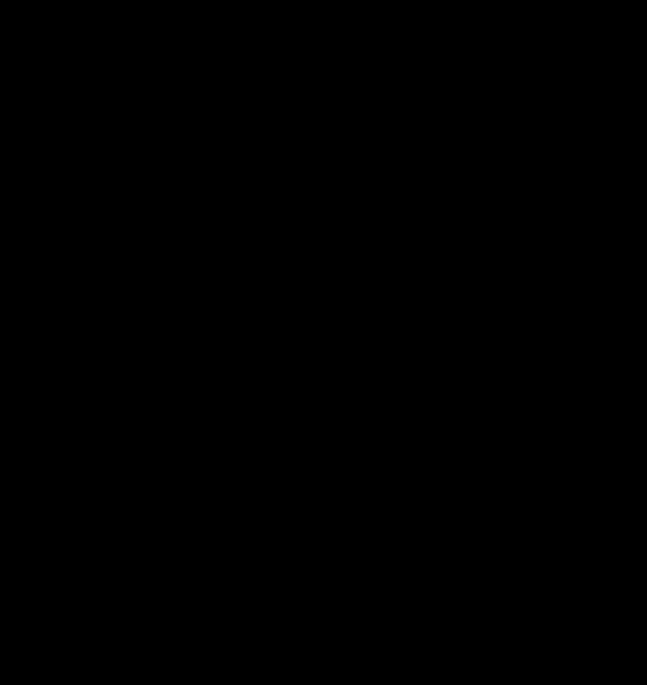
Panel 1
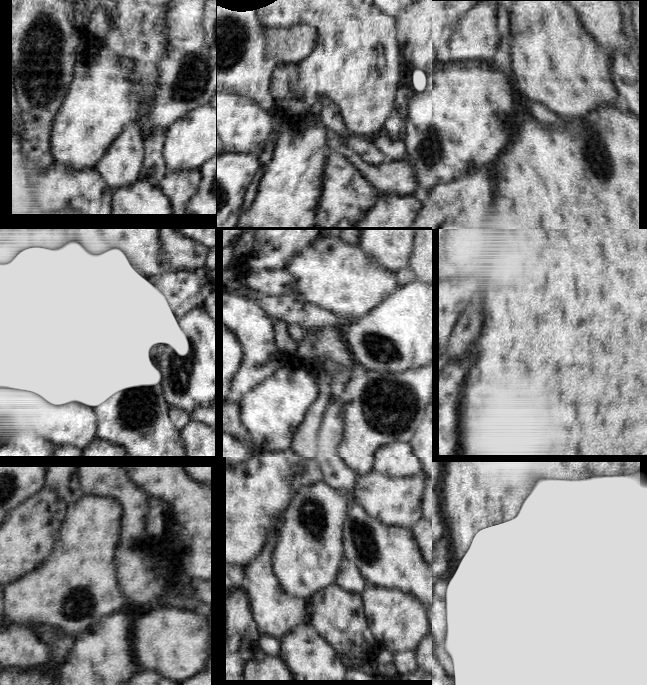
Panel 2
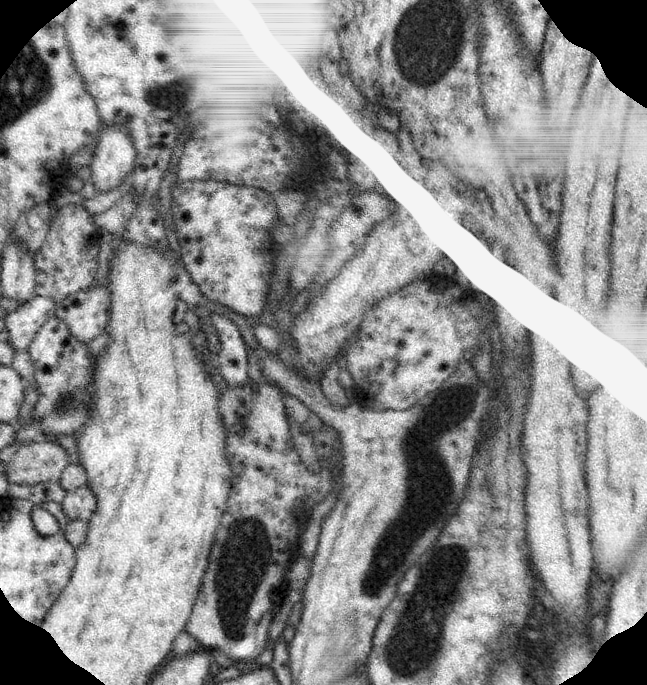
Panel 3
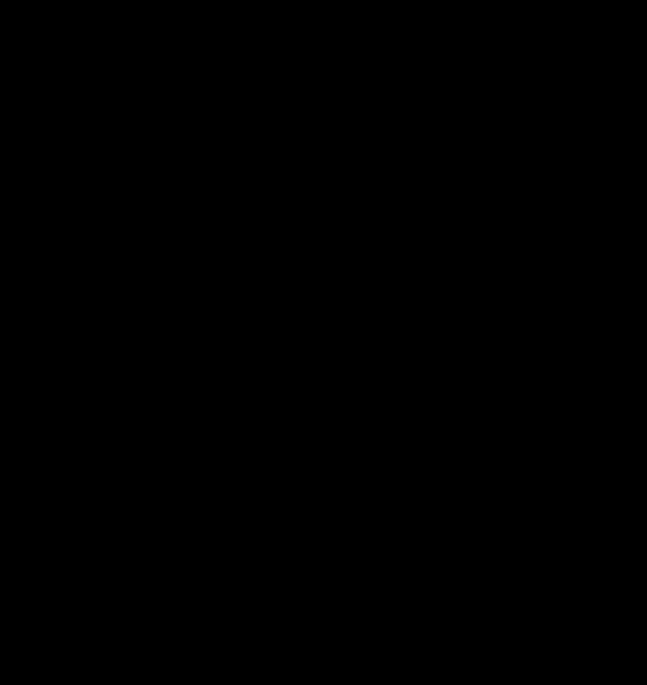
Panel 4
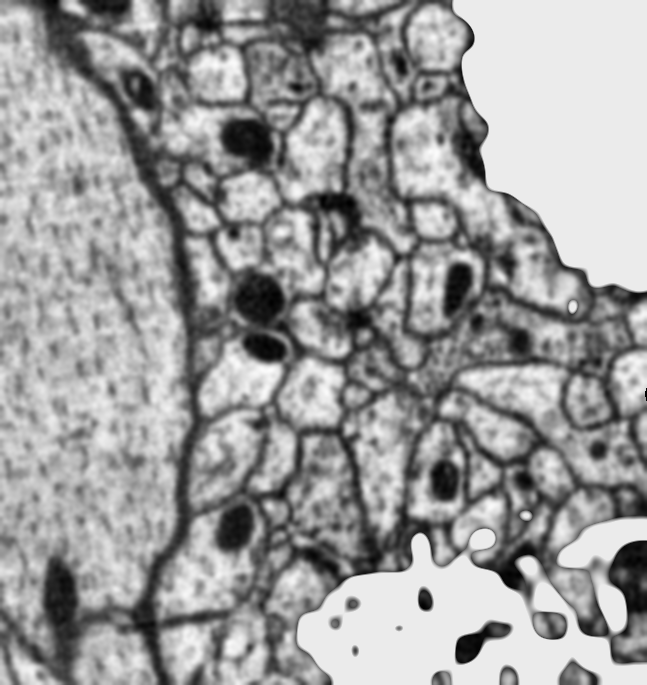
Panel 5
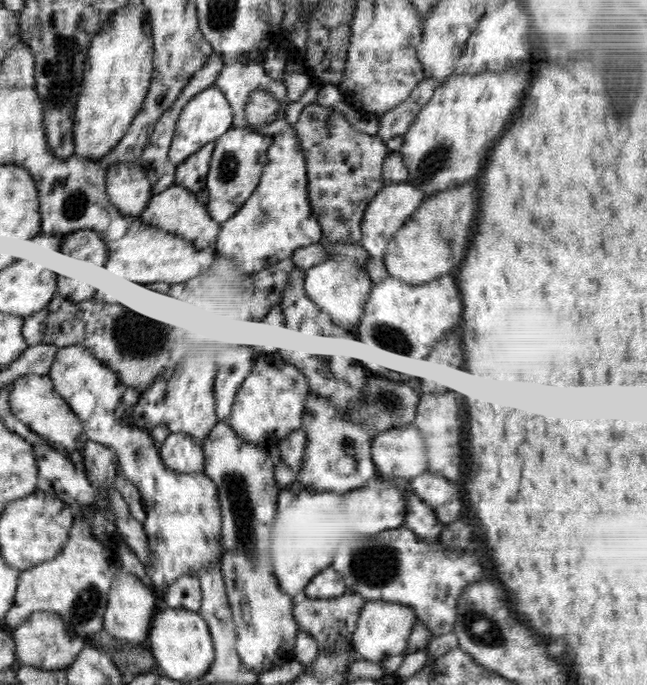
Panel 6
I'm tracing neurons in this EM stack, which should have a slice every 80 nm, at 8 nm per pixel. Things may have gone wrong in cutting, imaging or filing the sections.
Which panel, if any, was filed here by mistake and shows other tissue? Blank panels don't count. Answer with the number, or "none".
3

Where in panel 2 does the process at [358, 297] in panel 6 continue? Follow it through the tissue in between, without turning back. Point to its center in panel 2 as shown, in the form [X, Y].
[338, 277]

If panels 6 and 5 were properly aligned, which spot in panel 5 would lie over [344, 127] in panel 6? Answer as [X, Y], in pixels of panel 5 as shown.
[332, 542]

